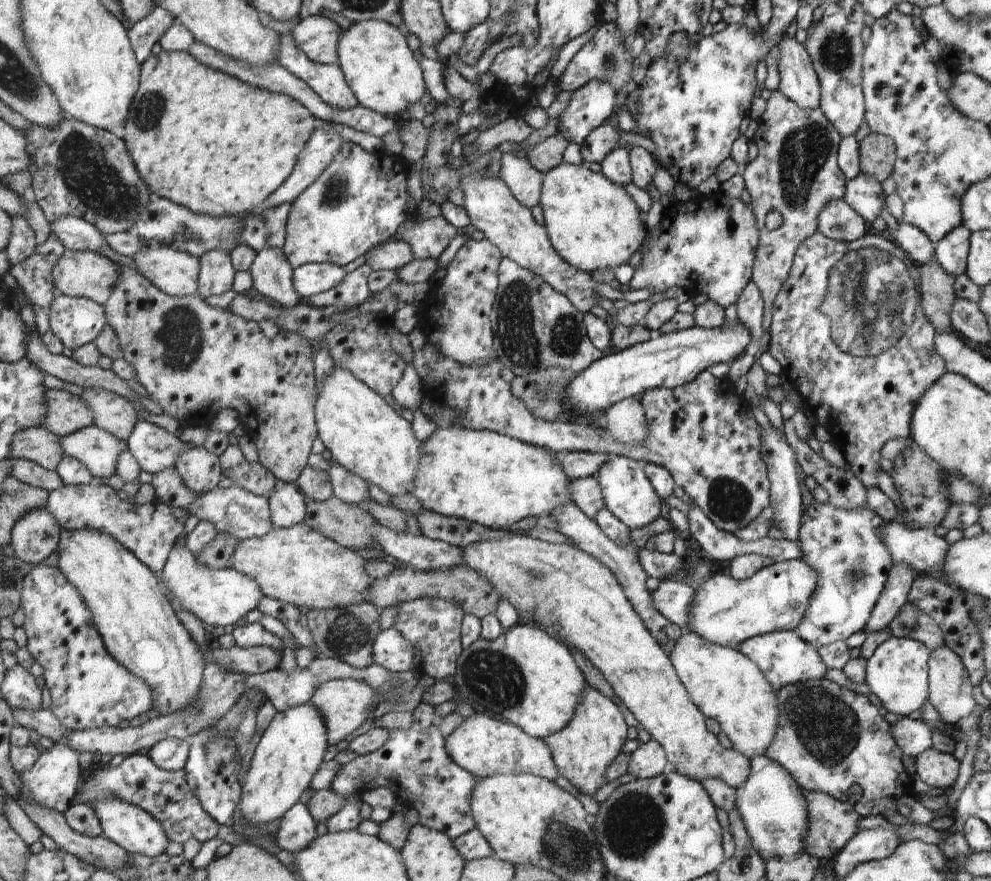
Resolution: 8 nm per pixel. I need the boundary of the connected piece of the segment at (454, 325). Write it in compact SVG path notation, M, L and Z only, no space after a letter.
M470 238L460 246L434 296L438 324L434 324L436 330L428 336L428 346L438 348L452 360L469 365L496 359L490 316L499 287L499 268L503 258L497 245L486 238L480 241Z

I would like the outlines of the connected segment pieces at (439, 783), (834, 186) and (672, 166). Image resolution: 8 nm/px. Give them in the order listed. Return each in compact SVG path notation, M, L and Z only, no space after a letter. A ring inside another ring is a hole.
M421 701L413 711L413 721L408 730L389 730L389 739L384 746L345 764L334 777L330 789L341 794L346 802L340 812L325 822L328 832L357 829L366 820L360 815L361 793L367 788L378 786L385 786L395 792L399 788L404 789L404 806L416 808L419 812L419 823L445 832L452 840L474 830L477 821L473 817L472 796L477 778L449 756L439 729L442 719L436 706Z
M779 90L773 91L766 101L765 111L760 115L757 132L753 136L753 141L758 146L758 155L746 165L742 175L745 180L745 187L751 196L750 205L754 211L759 230L759 243L755 250L751 280L754 281L761 292L764 331L770 328L773 302L791 271L795 252L803 240L818 231L817 218L820 211L831 200L842 199L845 195L848 179L845 177L845 173L841 171L837 160L841 139L841 133L837 131L821 108L803 109ZM772 211L782 214L782 225L775 230L768 230L765 226L765 218L766 214Z
M739 23L727 24L724 30L704 36L696 42L692 42L685 32L678 31L669 36L663 57L650 63L646 76L637 84L637 110L632 115L637 132L632 132L649 137L656 144L652 154L656 164L659 163L676 183L684 182L687 187L696 189L700 182L710 178L716 168L732 155L732 146L740 136L740 123L748 114L756 92L756 64L768 54L768 50L772 50L762 44L762 39L769 39L769 34L756 34L745 24Z

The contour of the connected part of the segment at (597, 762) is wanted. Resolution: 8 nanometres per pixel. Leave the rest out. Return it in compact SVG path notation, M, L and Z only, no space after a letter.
M586 686L572 722L560 732L547 736L544 741L549 745L562 776L582 794L593 796L600 786L607 783L605 772L620 755L620 750L626 742L626 728L628 726L612 699Z

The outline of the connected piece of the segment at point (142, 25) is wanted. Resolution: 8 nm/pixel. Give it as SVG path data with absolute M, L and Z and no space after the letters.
M156 7L146 18L130 28L130 36L135 51L142 64L152 56L154 46L176 22L175 16L164 7Z

